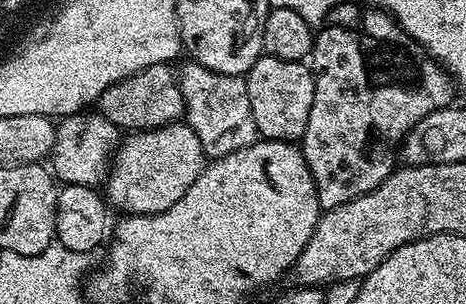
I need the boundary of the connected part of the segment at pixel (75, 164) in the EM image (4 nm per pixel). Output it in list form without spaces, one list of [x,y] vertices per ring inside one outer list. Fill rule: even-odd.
[[[99,112],[73,113],[58,122],[55,146],[49,154],[49,168],[63,185],[98,186],[108,172],[109,162],[120,140],[121,130]]]

